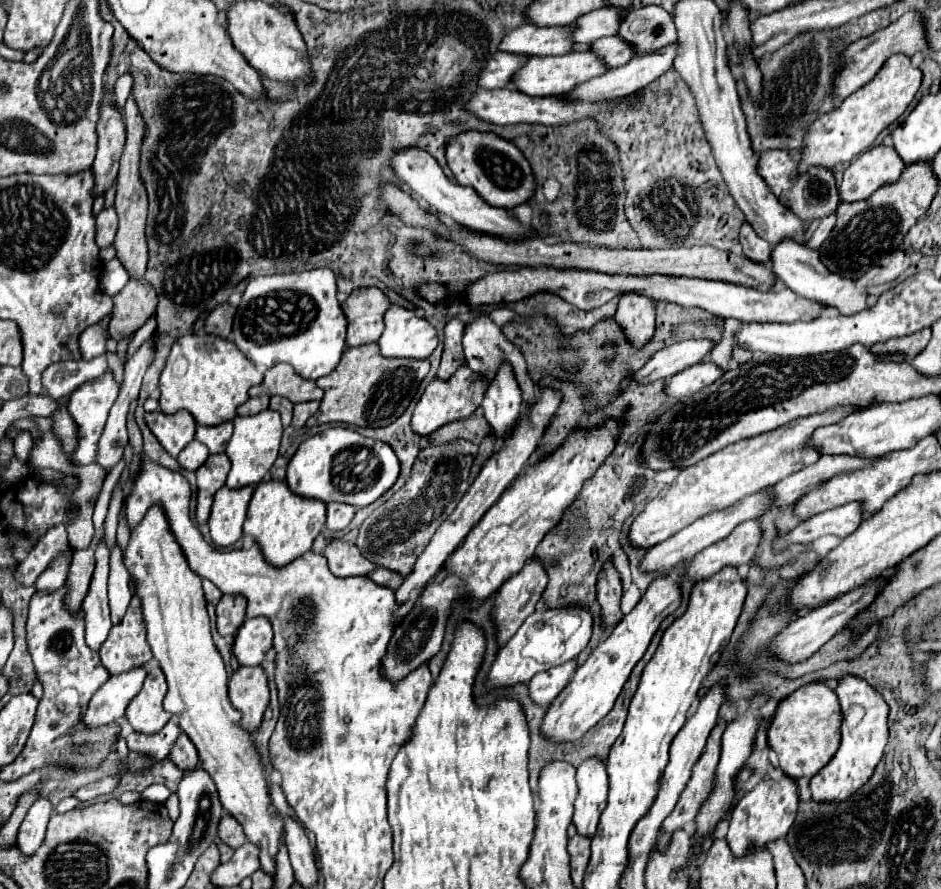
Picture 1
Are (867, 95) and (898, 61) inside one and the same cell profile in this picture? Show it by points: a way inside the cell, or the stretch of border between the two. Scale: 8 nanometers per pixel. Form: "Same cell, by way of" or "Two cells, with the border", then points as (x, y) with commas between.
Same cell, by way of (871, 94)

